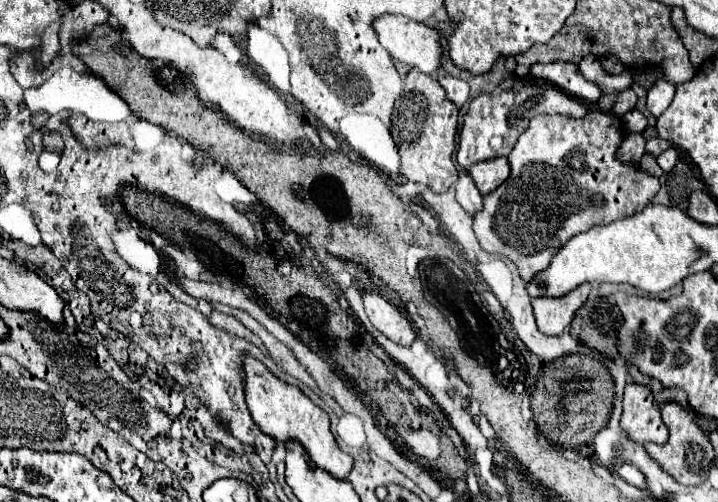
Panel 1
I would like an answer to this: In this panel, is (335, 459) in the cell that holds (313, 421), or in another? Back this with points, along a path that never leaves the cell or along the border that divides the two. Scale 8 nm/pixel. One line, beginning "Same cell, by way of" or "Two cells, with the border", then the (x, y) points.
Same cell, by way of (326, 448)

